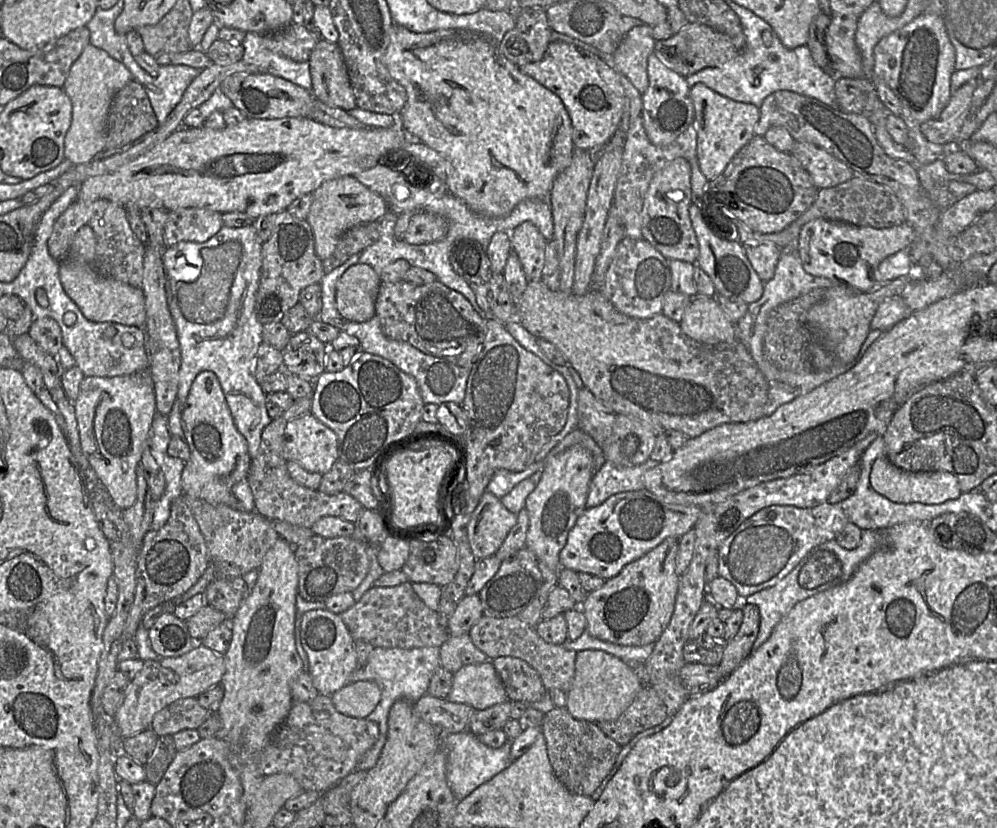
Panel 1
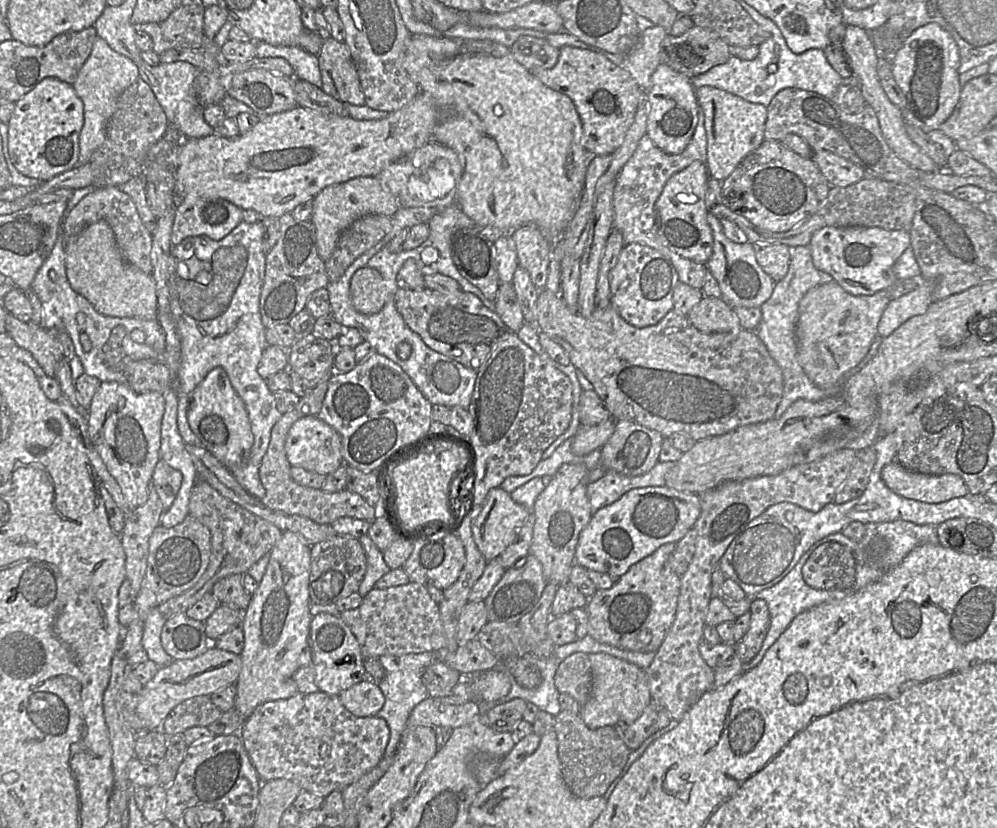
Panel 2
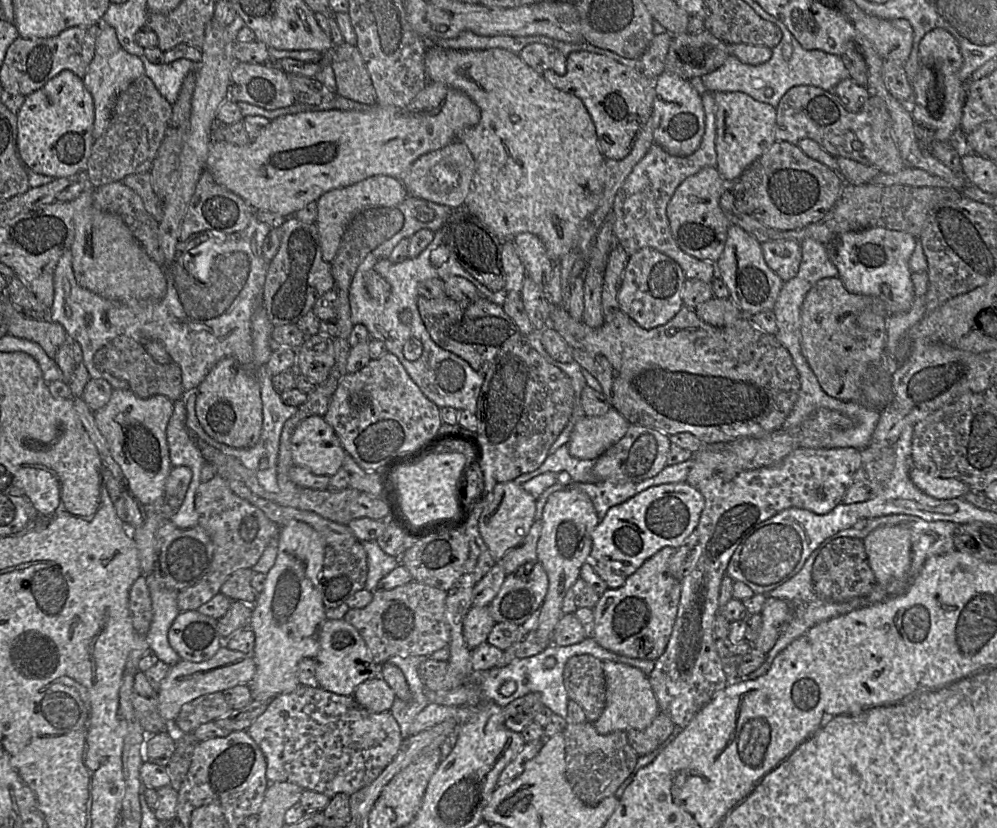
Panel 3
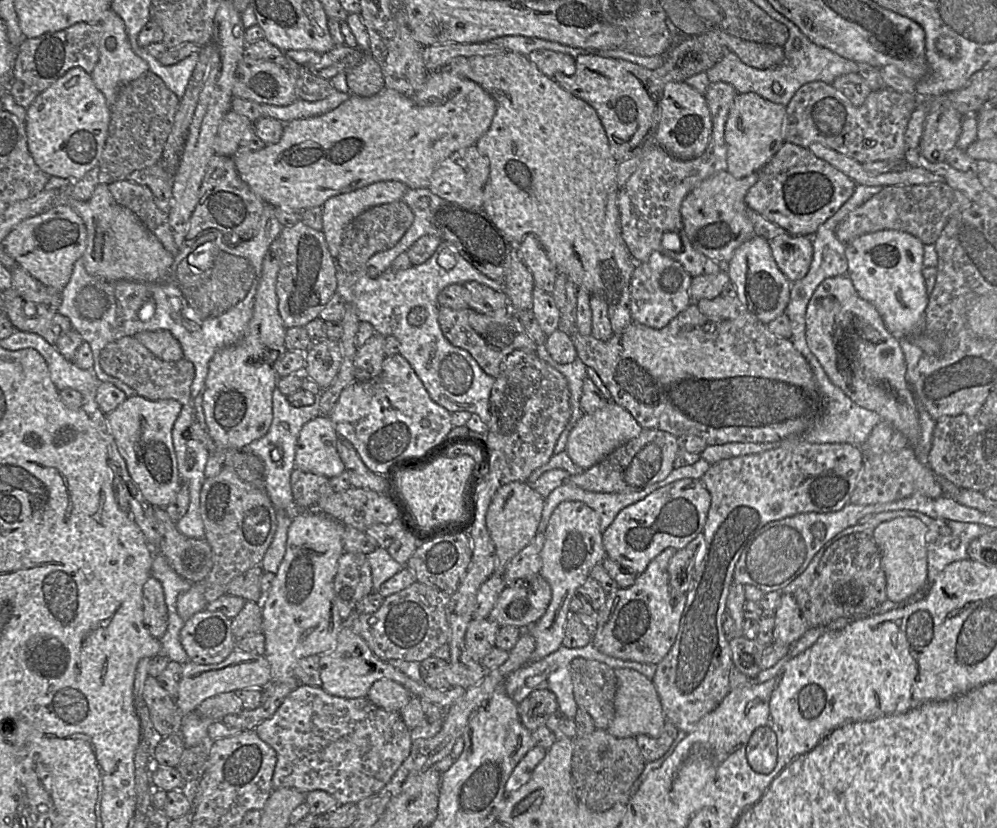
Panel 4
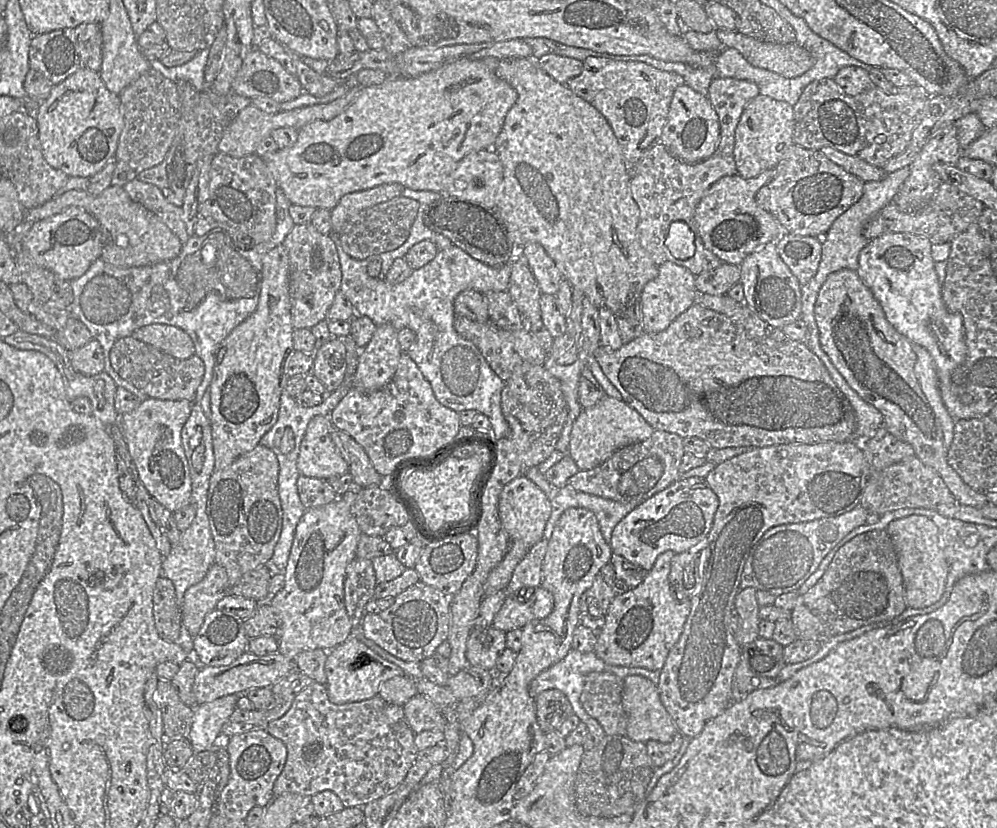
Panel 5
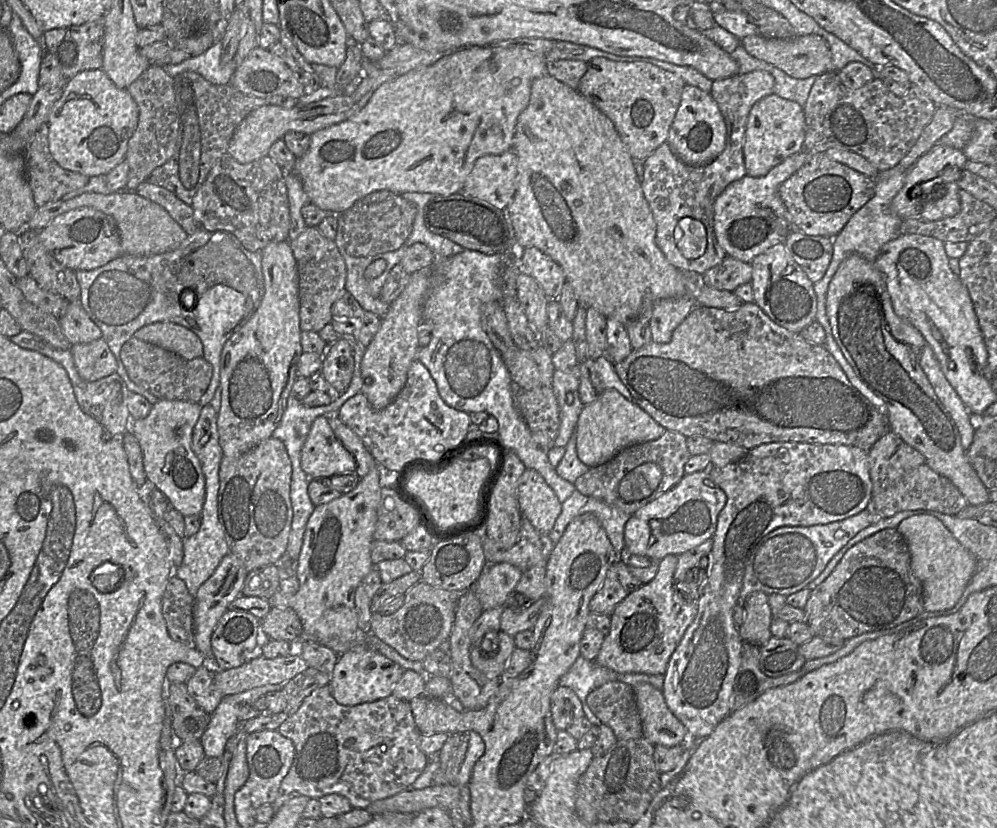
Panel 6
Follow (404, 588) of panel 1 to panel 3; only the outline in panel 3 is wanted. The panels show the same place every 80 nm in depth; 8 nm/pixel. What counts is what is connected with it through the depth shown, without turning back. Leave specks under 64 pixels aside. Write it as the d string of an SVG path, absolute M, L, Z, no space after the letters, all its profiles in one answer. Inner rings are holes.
M416 581L391 590L377 589L367 606L349 609L344 620L357 629L376 663L385 663L392 656L429 656L449 645L446 596L447 592Z

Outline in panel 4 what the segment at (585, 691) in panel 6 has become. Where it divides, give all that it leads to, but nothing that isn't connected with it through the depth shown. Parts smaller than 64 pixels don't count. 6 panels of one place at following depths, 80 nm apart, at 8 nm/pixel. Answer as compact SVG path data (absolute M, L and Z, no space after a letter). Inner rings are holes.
M593 643L581 648L566 648L561 646L555 652L549 654L543 659L534 662L528 662L527 664L508 674L504 679L504 686L507 694L514 700L514 702L518 704L528 697L532 692L547 689L555 694L559 711L567 717L574 718L579 707L573 696L570 665L572 660L575 658L596 660L613 669L629 668L643 674L650 680L653 679L656 672L655 664L644 664L608 656L597 650Z

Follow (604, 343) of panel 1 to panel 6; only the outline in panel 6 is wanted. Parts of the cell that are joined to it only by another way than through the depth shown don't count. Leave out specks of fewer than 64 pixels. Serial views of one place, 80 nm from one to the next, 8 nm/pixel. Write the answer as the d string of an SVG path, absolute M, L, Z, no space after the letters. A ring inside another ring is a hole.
M741 303L737 309L724 310L714 307L696 305L681 324L674 330L667 343L651 342L633 351L623 361L614 364L614 369L622 383L635 399L636 404L650 415L666 431L677 432L686 438L703 436L715 442L729 443L751 450L769 443L809 443L809 444L843 444L855 446L868 451L887 431L887 418L848 380L845 372L823 345L807 342L800 334L786 330L776 324L755 303Z

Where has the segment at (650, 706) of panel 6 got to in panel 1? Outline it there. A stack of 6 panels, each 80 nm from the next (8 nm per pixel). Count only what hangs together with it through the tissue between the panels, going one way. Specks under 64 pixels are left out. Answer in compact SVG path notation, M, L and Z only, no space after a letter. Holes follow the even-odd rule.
M601 650L578 651L574 679L566 692L565 708L580 720L593 723L613 720L628 708L642 687L643 684L630 663Z

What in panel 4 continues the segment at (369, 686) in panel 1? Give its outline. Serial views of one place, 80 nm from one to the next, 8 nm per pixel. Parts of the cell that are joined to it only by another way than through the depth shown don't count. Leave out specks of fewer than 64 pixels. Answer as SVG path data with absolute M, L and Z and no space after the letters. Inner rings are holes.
M387 678L375 681L366 696L374 705L389 712L400 712L411 697L403 685Z

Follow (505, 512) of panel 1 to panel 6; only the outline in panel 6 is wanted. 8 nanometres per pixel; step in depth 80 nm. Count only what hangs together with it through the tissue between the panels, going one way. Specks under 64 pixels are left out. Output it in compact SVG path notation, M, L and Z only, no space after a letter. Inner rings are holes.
M526 469L518 481L517 498L524 519L549 534L561 513L562 502L537 471ZM486 563L480 577L472 586L482 610L504 607L521 575L522 572L512 564Z

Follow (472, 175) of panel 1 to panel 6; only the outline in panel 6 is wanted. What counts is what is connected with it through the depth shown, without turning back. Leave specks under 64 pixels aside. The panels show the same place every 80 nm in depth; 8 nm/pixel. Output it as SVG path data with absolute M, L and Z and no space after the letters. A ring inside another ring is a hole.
M547 74L535 79L531 84L529 103L519 115L516 123L512 151L517 156L516 191L512 202L505 209L511 255L520 259L523 248L539 249L562 268L566 281L573 288L579 306L584 309L593 308L606 319L615 319L624 326L639 316L647 316L649 320L653 305L657 301L681 297L688 293L687 273L669 263L656 244L656 223L644 197L633 158L627 151L613 122L581 93Z

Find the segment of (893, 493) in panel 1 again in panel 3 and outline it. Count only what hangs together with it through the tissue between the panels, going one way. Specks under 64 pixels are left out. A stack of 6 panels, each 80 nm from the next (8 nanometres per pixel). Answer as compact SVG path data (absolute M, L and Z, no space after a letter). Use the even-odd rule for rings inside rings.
M917 468L909 470L909 478L919 490L936 499L963 497L970 491L968 485L958 479L934 477Z

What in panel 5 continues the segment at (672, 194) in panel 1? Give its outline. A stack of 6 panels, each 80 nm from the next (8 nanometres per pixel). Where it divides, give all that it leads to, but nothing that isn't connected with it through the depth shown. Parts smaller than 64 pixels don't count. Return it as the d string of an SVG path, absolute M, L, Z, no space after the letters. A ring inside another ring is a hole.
M775 167L752 178L723 176L705 192L695 209L695 227L706 249L722 262L740 265L761 246L777 241L785 231L781 224L755 201L758 190L776 175Z

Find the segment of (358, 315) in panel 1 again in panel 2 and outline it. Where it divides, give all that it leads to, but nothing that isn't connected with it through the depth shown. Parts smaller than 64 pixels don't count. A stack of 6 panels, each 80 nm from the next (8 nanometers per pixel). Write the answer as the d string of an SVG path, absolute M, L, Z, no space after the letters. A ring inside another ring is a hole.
M368 266L358 269L350 281L350 298L359 313L378 313L388 301L388 290L379 271Z

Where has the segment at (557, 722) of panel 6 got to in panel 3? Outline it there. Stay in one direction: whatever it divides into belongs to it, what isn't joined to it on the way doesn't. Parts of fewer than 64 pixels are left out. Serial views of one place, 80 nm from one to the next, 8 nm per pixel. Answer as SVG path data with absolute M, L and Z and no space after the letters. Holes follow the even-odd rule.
M535 693L513 700L502 707L506 727L514 732L521 733L526 726L534 722L534 715L542 706L544 705L540 696Z

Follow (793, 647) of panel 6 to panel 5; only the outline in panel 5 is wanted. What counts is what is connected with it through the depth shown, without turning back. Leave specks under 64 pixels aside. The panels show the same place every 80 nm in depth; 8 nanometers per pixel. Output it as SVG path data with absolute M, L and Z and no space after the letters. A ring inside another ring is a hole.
M758 638L740 646L740 660L757 673L757 676L777 677L787 665L784 659L784 646L772 638Z

